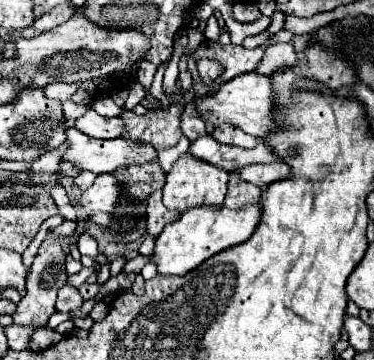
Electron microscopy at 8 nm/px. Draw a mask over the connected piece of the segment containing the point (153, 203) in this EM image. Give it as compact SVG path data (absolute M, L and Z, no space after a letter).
M155 191L147 197L147 233L151 237L159 237L167 223L173 223L177 217L169 211L161 201L161 191Z

